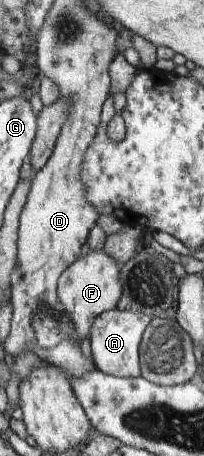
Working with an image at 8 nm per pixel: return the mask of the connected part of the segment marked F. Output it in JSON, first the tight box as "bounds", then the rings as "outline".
{"bounds":[57,250,121,340],"outline":[[[91,250],[88,255],[78,259],[61,275],[57,286],[58,299],[61,299],[65,307],[67,318],[74,321],[76,337],[82,340],[90,335],[93,323],[102,313],[117,307],[121,293],[120,266],[104,250]]]}

